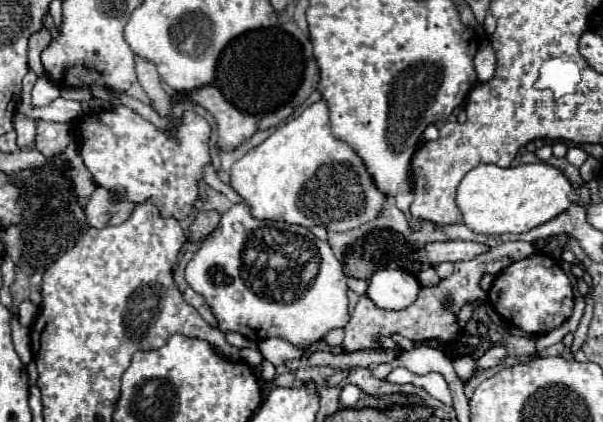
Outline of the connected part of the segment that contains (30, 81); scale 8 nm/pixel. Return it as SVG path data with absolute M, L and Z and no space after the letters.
M27 73L23 79L23 95L21 103L17 107L17 113L23 113L25 117L33 121L52 121L59 123L68 123L76 120L83 114L83 105L79 101L57 98L55 101L44 107L33 107L31 105L31 89L37 81L35 73Z

